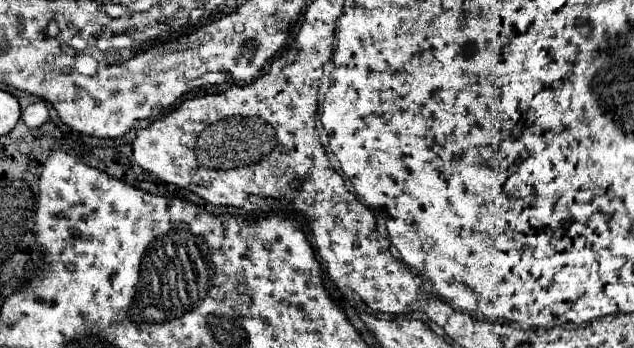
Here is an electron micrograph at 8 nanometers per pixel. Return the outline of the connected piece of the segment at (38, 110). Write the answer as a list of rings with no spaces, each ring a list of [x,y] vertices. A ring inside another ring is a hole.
[[[37,101],[37,103],[31,103],[29,107],[25,107],[21,115],[23,115],[23,121],[27,127],[41,127],[47,121],[49,111],[43,101]]]

